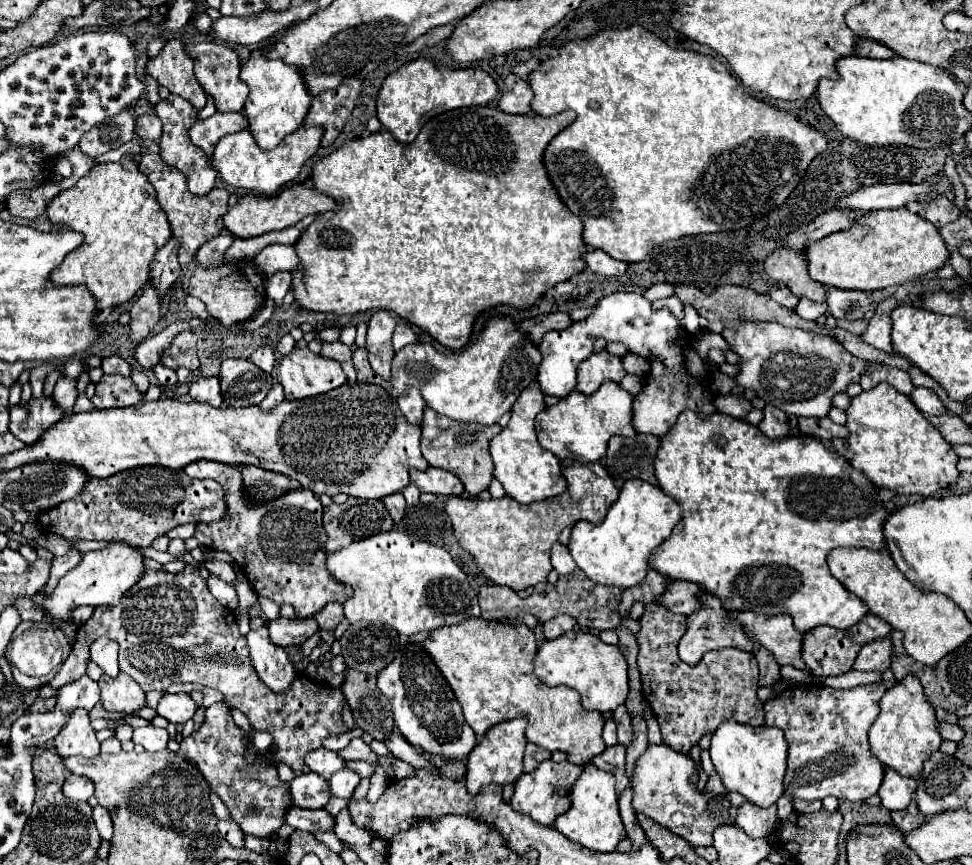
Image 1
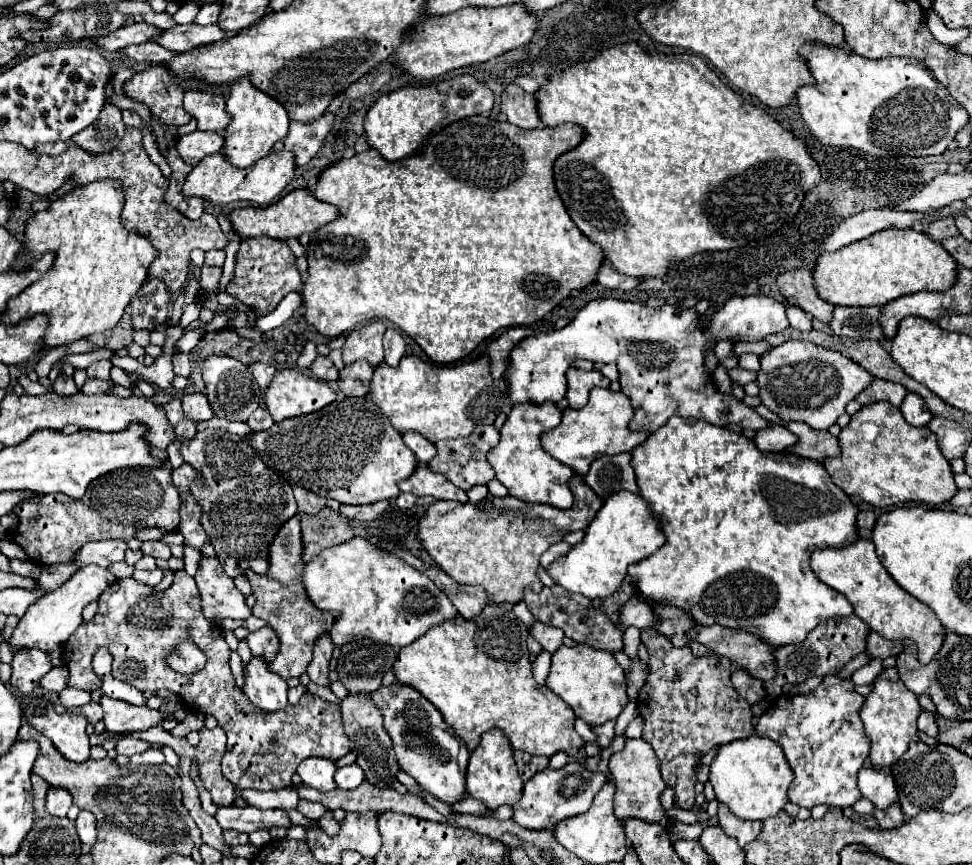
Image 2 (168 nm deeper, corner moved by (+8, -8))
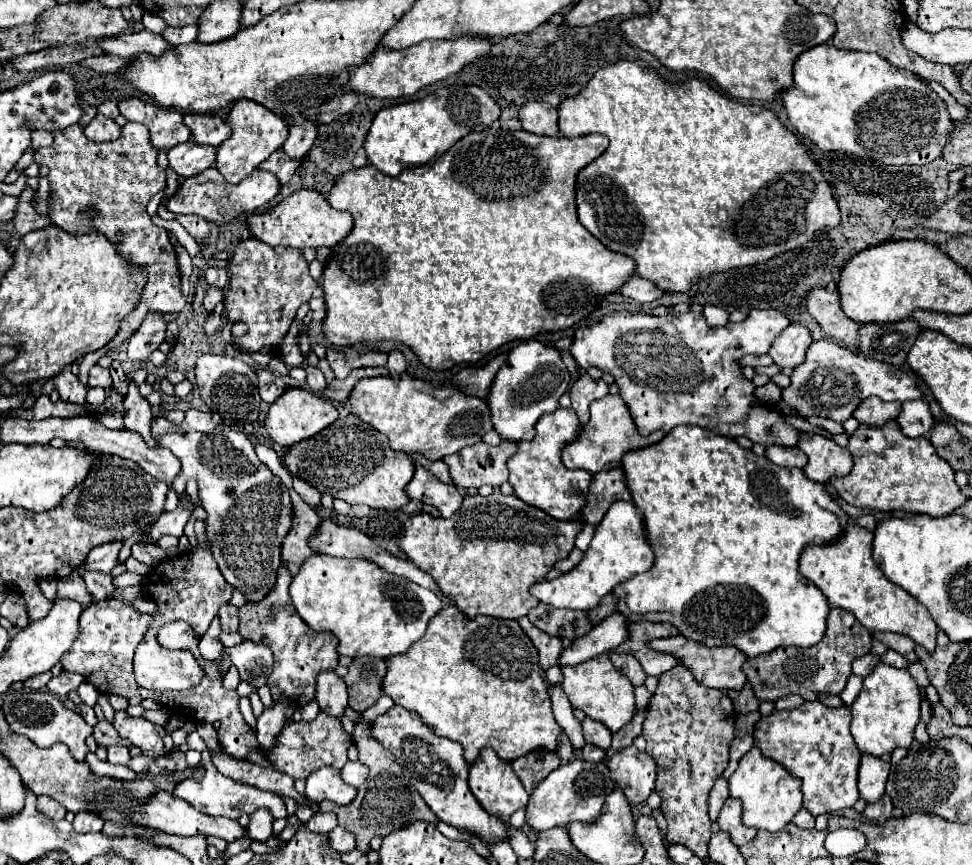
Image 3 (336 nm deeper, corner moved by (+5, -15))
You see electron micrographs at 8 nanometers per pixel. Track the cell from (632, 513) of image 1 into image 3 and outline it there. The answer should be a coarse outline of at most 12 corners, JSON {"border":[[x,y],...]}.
{"border":[[633,502],[607,510],[583,560],[531,594],[591,610],[655,556]]}

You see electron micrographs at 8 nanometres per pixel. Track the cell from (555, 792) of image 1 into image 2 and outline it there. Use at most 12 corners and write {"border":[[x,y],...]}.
{"border":[[584,763],[524,783],[514,821],[554,829],[586,813],[608,781]]}

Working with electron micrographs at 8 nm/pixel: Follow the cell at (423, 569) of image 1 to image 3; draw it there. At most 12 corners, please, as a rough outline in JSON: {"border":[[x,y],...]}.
{"border":[[313,554],[289,588],[345,656],[391,658],[443,608],[369,560]]}

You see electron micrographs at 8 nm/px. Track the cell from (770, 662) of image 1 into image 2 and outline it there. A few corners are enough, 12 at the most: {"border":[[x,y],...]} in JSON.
{"border":[[744,669],[732,673],[732,685],[750,705],[766,697],[762,681]]}

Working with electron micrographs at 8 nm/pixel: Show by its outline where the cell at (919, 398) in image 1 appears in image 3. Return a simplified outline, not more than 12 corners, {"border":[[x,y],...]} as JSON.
{"border":[[907,400],[897,416],[905,436],[931,430],[933,416],[925,400]]}

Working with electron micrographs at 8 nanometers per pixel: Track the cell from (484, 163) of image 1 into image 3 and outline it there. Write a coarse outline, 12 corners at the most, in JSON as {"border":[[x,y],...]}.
{"border":[[485,128],[345,172],[325,338],[427,368],[565,330],[635,272],[605,152]]}

